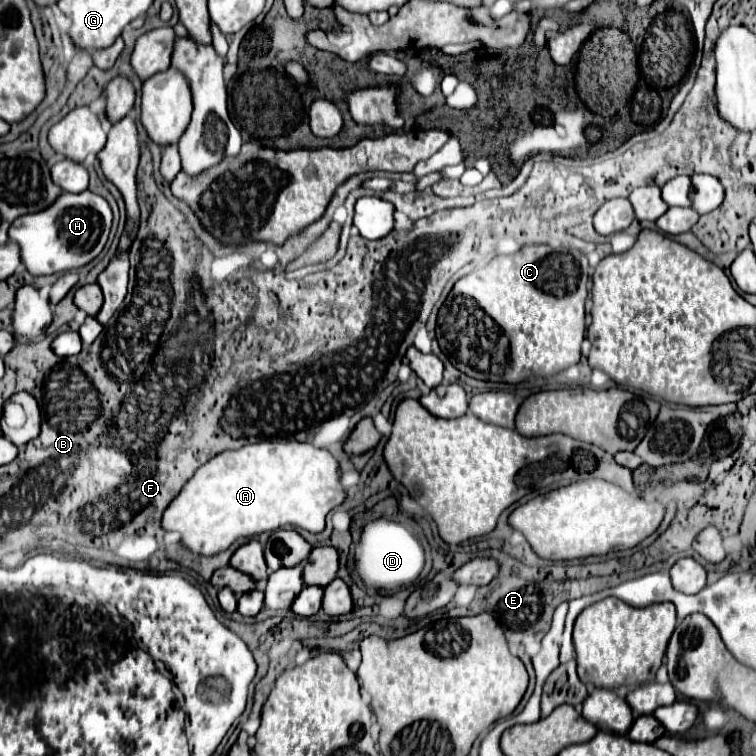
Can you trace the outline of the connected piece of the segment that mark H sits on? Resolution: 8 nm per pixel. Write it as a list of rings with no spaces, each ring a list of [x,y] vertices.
[[[84,190],[80,194],[62,192],[48,210],[16,218],[8,230],[8,238],[20,246],[20,260],[32,276],[46,276],[56,272],[70,272],[92,262],[104,248],[112,224],[112,210],[108,202]]]

